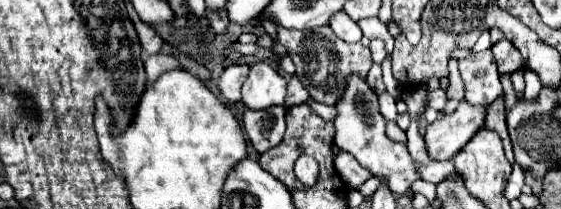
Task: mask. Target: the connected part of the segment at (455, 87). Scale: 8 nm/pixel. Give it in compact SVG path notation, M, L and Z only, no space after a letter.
M450 59L450 75L448 75L448 79L450 79L450 87L446 89L448 103L442 109L444 115L452 113L458 107L458 103L464 99L464 87L462 87L462 79L460 79L460 73L458 73L458 61L456 59Z

